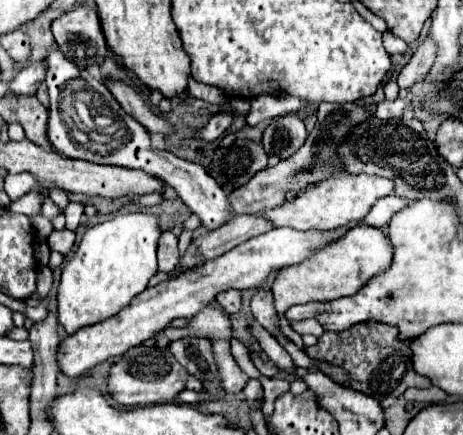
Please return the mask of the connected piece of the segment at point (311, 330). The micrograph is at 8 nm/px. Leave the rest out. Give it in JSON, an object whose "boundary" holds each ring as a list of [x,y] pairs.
{"boundary":[[[300,320],[300,322],[292,322],[290,324],[298,334],[312,334],[312,336],[322,336],[324,328],[320,322],[316,320]]]}

